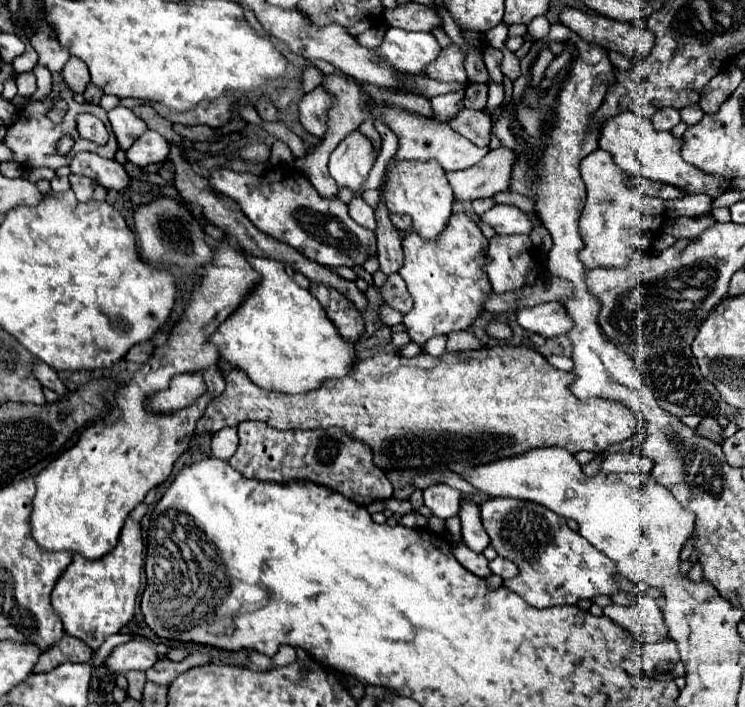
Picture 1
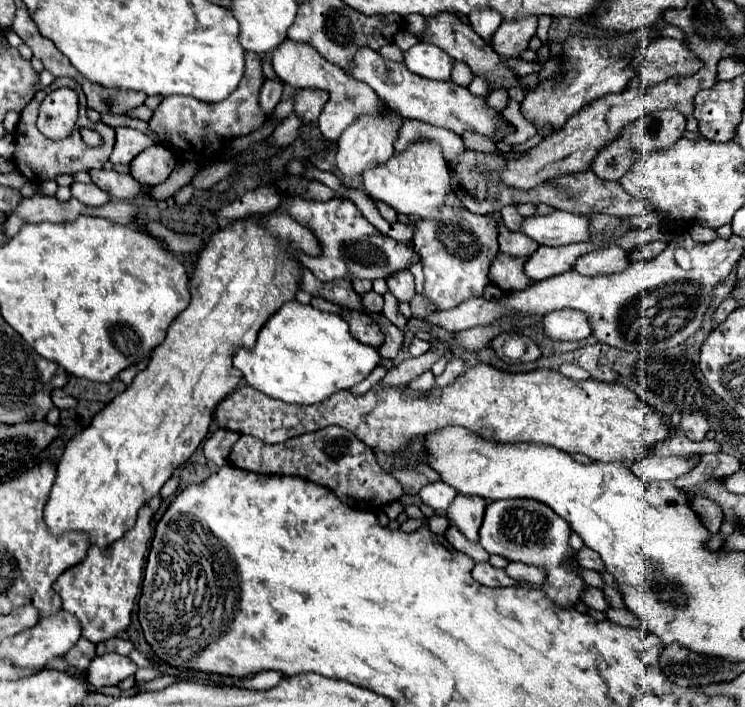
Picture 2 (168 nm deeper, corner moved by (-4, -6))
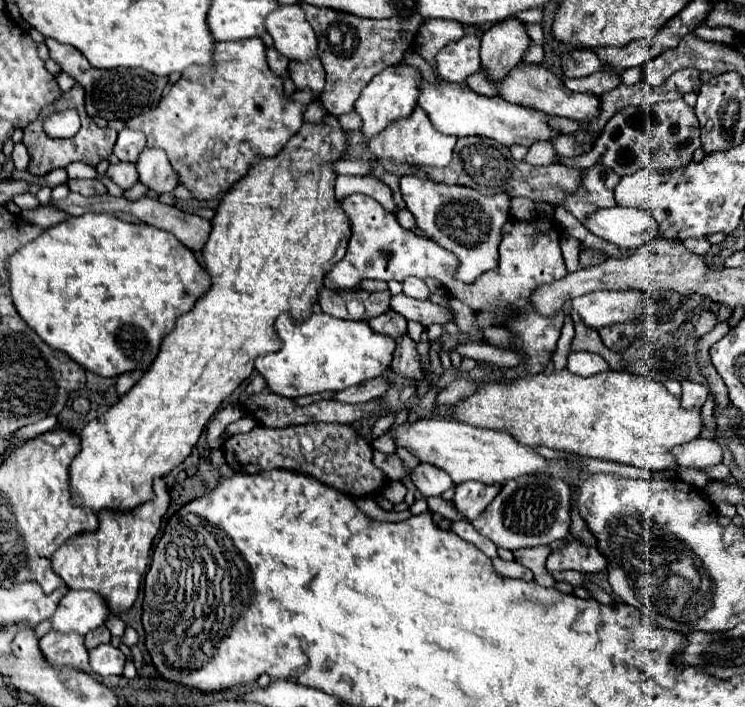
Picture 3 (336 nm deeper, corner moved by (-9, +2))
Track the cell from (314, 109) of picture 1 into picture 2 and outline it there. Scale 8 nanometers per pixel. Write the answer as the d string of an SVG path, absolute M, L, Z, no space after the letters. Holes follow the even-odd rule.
M304 88L304 90L298 90L296 92L296 106L294 106L294 112L308 124L316 124L324 104L328 102L328 92L324 90L310 90L310 88Z

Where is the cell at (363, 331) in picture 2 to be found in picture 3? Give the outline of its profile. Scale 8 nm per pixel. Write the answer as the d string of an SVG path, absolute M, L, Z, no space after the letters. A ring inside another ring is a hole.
M389 310L389 312L381 314L381 316L371 318L371 320L369 320L369 326L371 326L375 332L387 334L387 336L391 336L391 338L395 338L395 340L407 334L407 320L405 320L401 314L393 312L393 310Z

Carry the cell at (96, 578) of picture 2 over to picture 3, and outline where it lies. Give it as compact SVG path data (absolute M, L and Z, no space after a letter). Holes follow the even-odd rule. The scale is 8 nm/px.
M163 478L153 482L153 498L129 512L101 512L99 528L73 536L53 554L53 570L71 590L93 590L105 596L111 614L117 616L133 606L139 594L143 574L151 558L153 538L159 532L161 518L169 508L169 490Z

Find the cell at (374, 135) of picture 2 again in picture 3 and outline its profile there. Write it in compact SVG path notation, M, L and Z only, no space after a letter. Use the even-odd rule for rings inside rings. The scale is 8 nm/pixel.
M399 62L395 66L385 68L383 72L379 72L361 92L359 100L355 102L355 110L359 112L359 116L363 118L363 128L361 132L365 134L367 140L371 140L375 134L379 134L381 130L387 128L387 124L405 118L413 112L415 104L417 104L417 80L421 80L421 72L417 66L411 66L407 62Z

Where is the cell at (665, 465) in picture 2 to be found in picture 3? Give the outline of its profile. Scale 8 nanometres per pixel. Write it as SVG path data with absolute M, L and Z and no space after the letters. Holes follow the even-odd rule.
M701 434L699 438L673 448L673 456L675 456L679 466L707 468L707 466L721 464L723 450L721 450L721 446L717 444L717 440L713 436Z

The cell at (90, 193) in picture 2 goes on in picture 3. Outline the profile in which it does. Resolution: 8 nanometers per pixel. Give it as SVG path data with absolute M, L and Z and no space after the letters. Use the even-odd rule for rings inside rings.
M67 180L67 186L71 192L83 194L83 196L107 194L107 188L99 180Z

